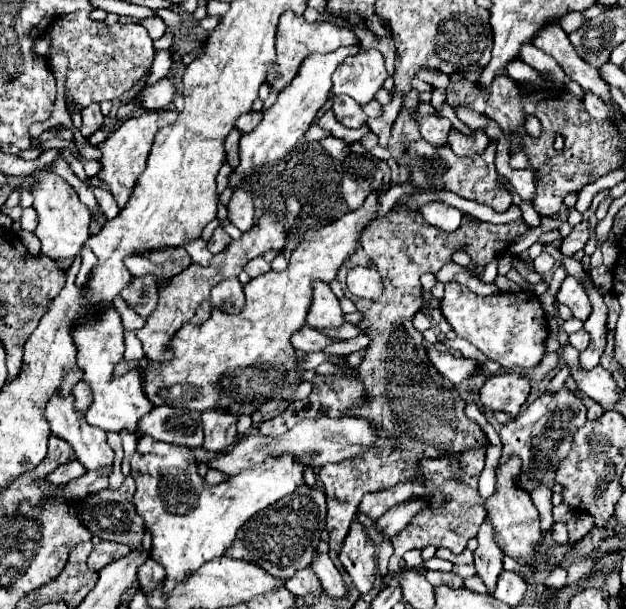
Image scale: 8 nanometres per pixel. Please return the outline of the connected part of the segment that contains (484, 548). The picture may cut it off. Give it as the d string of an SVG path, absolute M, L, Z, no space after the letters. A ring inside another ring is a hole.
M488 521L482 523L478 535L478 549L474 551L474 567L476 567L476 575L484 581L488 593L494 593L496 587L496 579L502 573L502 549L498 547L498 543L494 543L494 529L490 527Z

